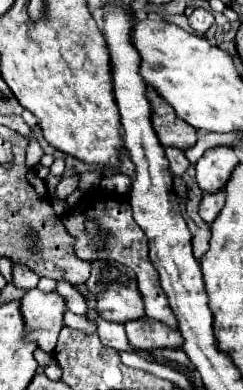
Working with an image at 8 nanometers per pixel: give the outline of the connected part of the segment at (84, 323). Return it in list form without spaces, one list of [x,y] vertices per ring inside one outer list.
[[[70,311],[64,313],[64,321],[62,321],[62,325],[72,327],[72,329],[80,329],[80,331],[86,331],[86,333],[96,331],[96,325],[94,325],[92,319],[82,317],[82,315],[74,315],[74,313],[70,313]]]

